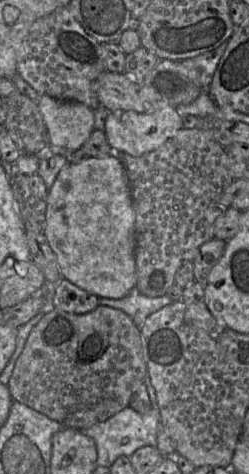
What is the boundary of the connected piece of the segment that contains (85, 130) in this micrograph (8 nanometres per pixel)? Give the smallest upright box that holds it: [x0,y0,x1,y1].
[38,96,95,150]

